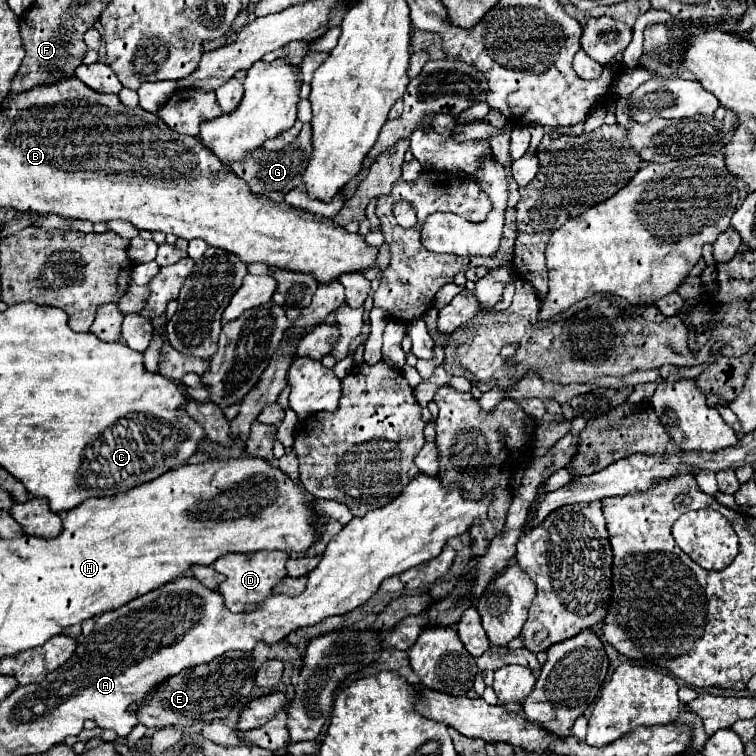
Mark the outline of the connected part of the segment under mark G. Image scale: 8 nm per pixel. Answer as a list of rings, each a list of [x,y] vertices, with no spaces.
[[[304,124],[298,138],[292,144],[288,144],[286,150],[278,150],[278,152],[266,152],[264,148],[254,150],[250,158],[242,158],[242,162],[228,162],[228,166],[238,178],[242,178],[250,186],[254,194],[262,194],[266,198],[272,198],[274,202],[282,202],[290,190],[302,184],[302,174],[310,156],[310,140],[312,140],[312,128],[310,124]]]

